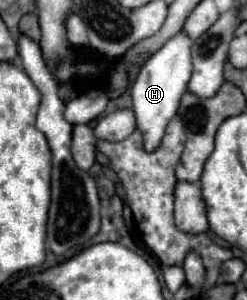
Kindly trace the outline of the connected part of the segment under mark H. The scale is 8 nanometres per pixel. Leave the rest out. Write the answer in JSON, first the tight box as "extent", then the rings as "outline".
{"extent":[131,33,191,151],"outline":[[[183,33],[171,37],[153,57],[145,61],[135,83],[131,85],[131,109],[135,113],[137,131],[143,137],[143,149],[153,151],[161,145],[167,123],[177,115],[179,101],[187,91],[191,77],[191,39]]]}

